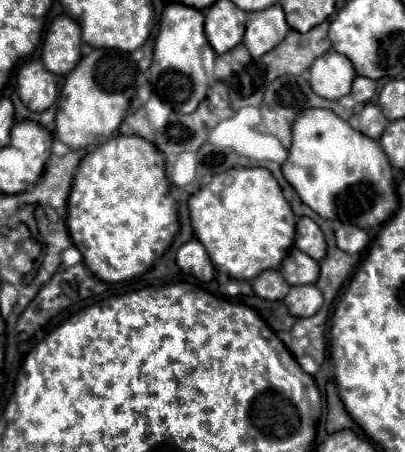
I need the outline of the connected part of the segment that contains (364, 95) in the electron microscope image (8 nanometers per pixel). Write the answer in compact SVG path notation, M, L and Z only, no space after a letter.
M357 76L353 80L353 90L351 90L351 98L355 102L369 102L373 96L375 96L375 90L377 90L377 84L375 80L371 78L363 78L363 76Z

